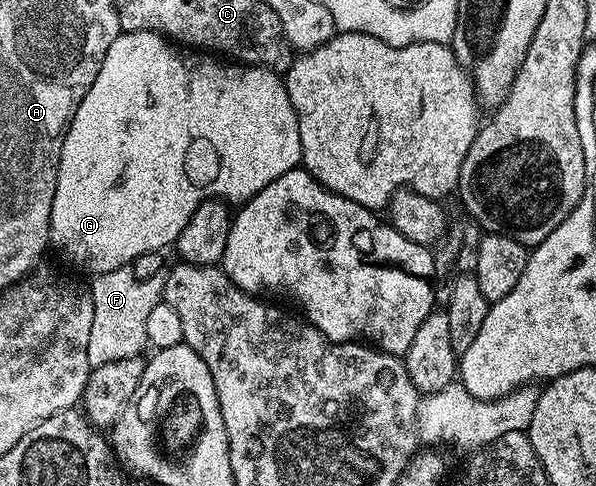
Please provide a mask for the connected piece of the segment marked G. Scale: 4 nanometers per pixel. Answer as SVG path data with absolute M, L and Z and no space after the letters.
M139 29L136 33L120 32L119 37L113 39L113 47L109 47L101 63L101 71L97 71L97 79L93 79L93 87L89 87L85 99L81 99L61 147L57 191L53 191L51 245L59 248L73 264L88 269L88 274L117 271L130 266L137 255L158 253L166 250L166 245L167 248L174 246L177 235L181 235L181 227L189 223L189 215L197 211L202 201L218 199L228 203L246 203L265 187L269 187L273 179L281 179L281 175L290 169L300 168L302 159L299 120L289 99L284 78L276 70L267 69L263 65L228 63L203 51L188 51L159 33L150 33L144 29Z

